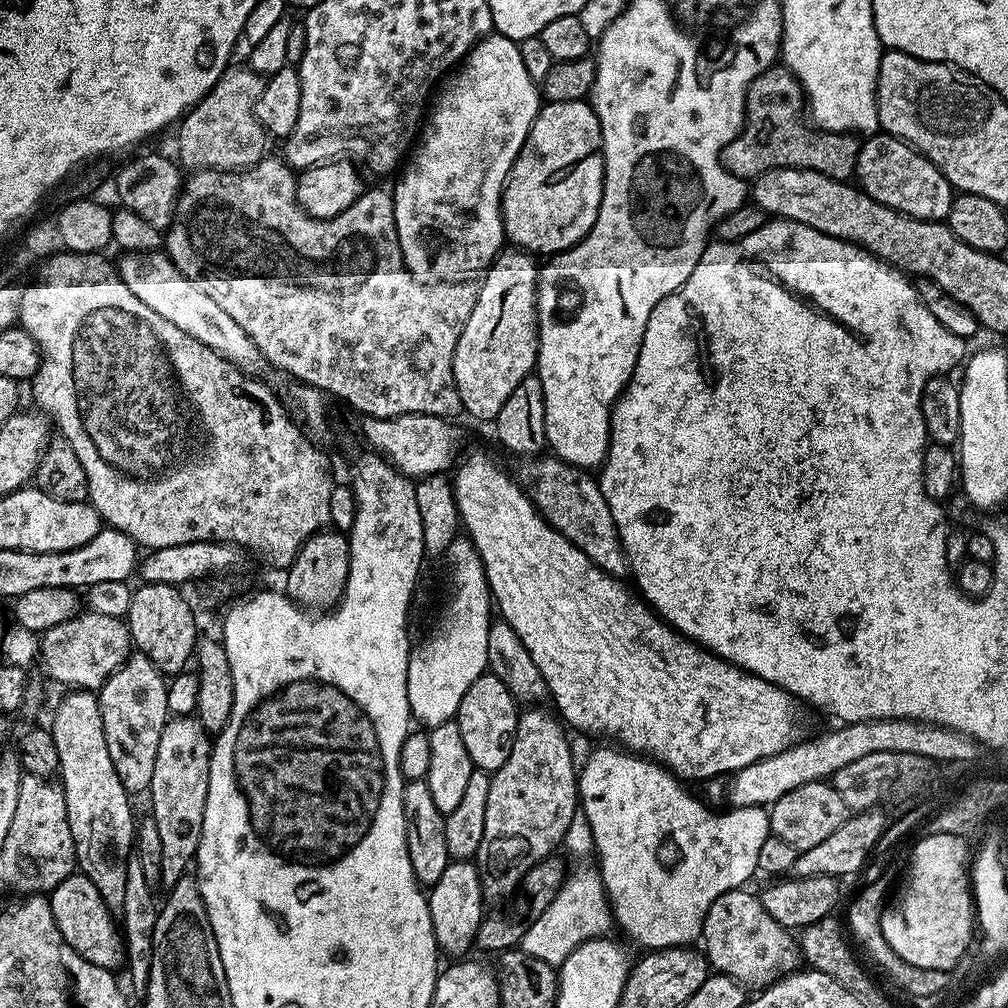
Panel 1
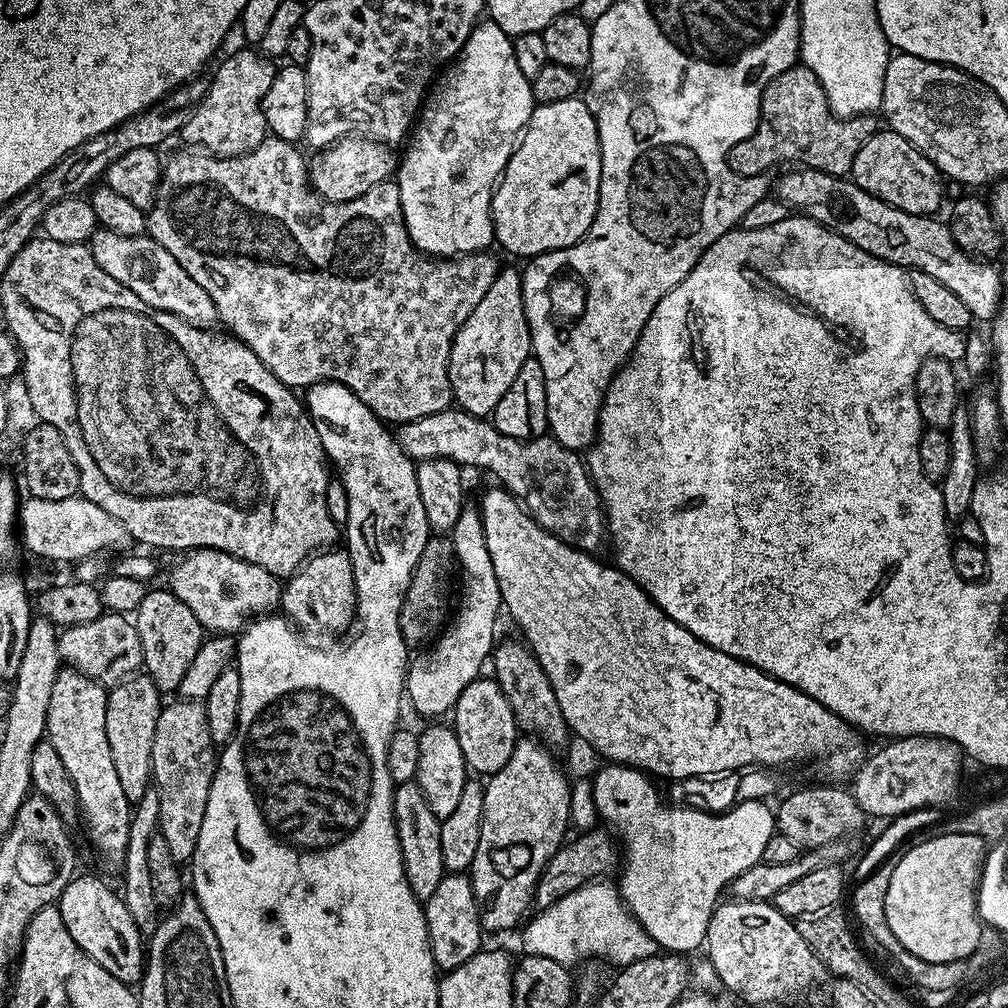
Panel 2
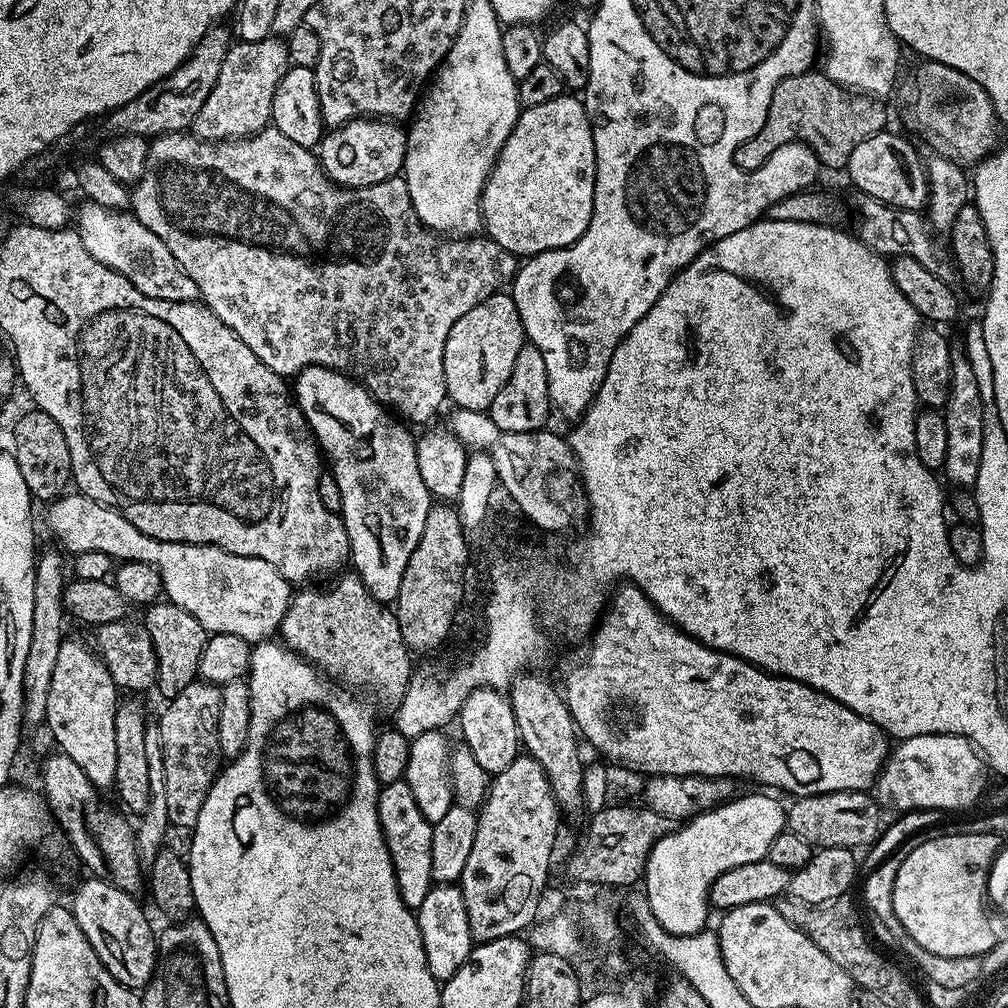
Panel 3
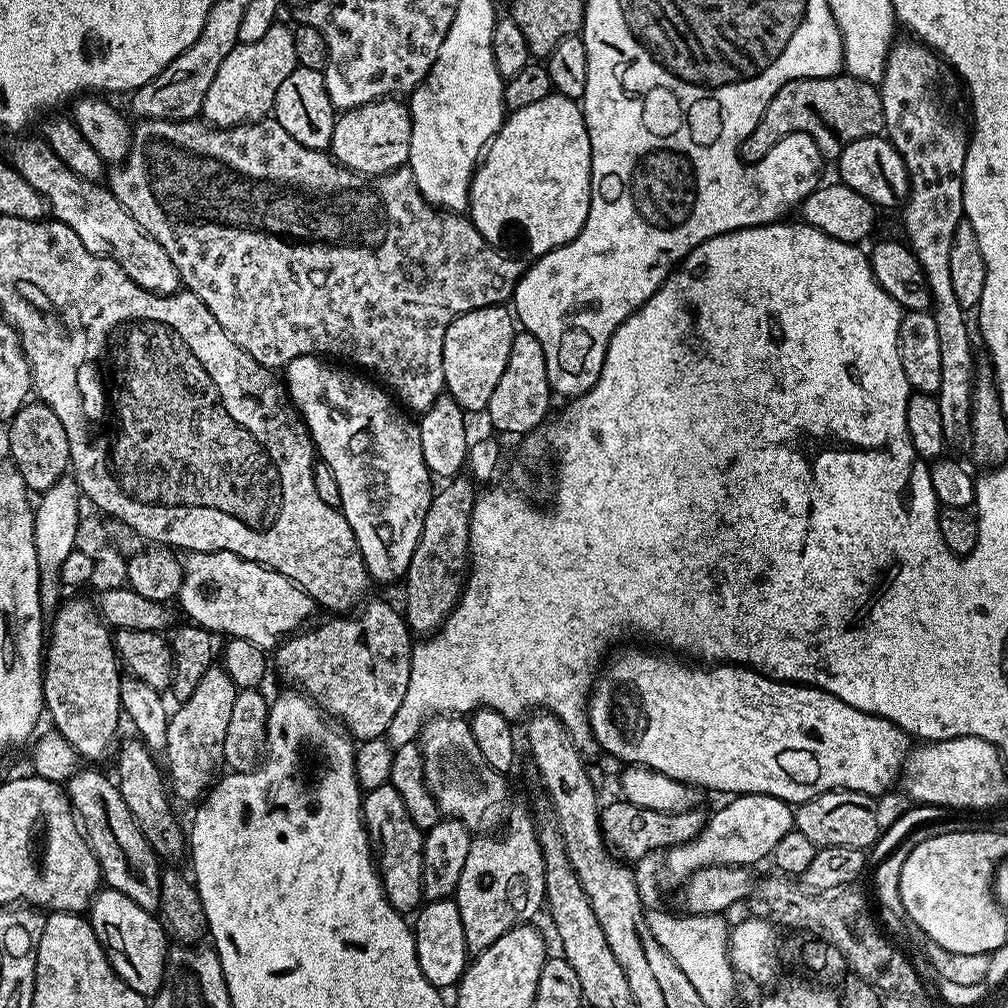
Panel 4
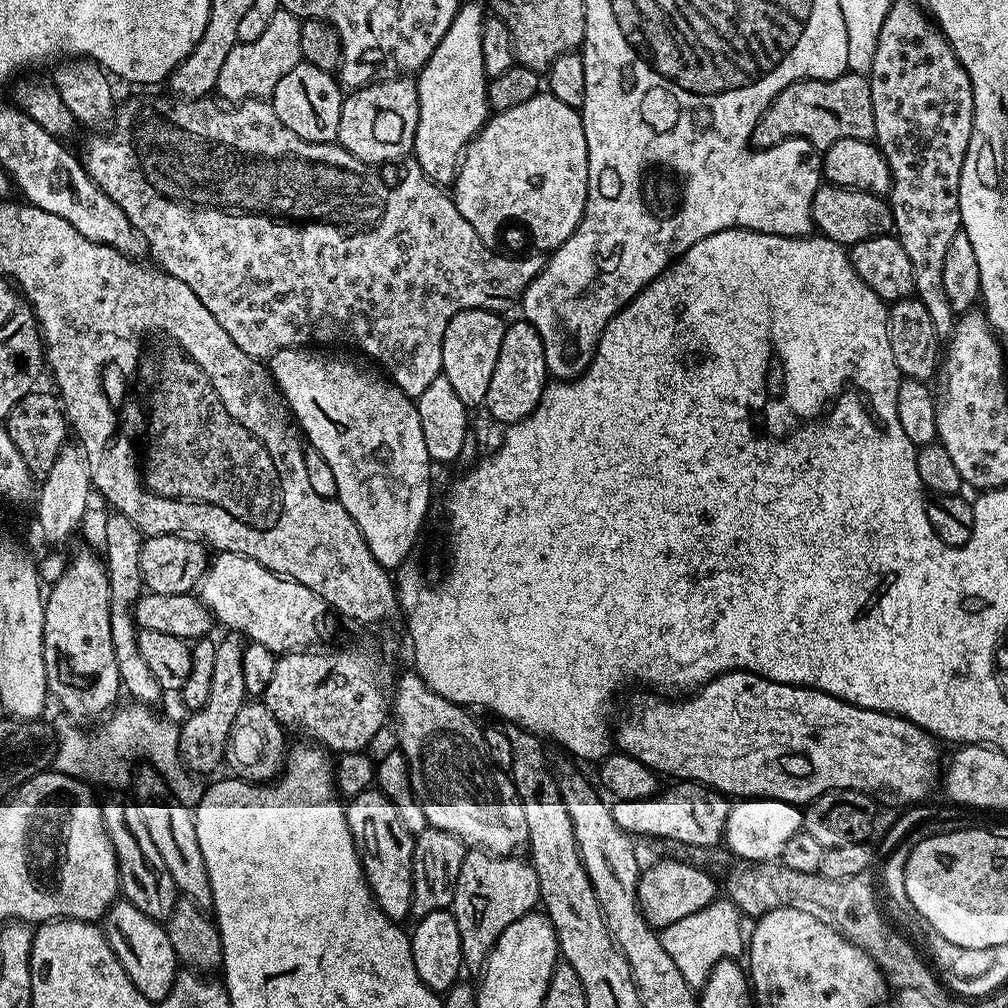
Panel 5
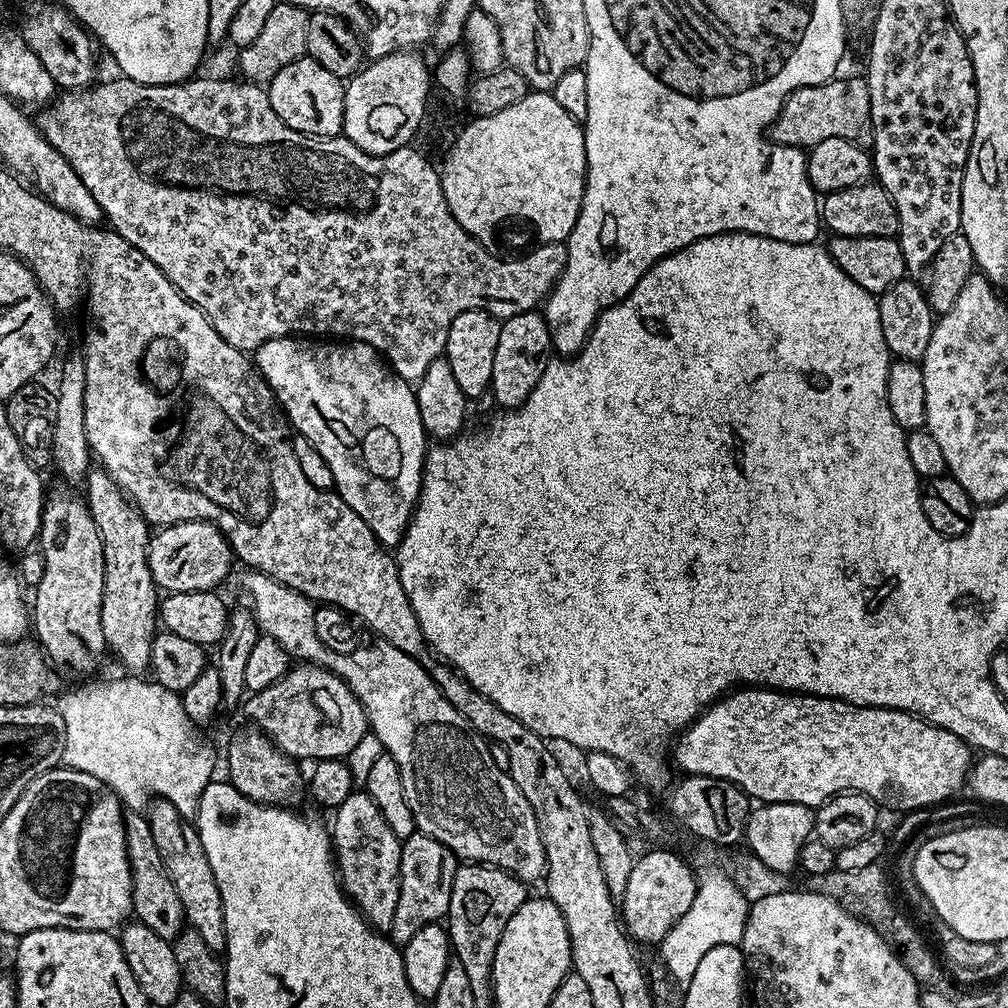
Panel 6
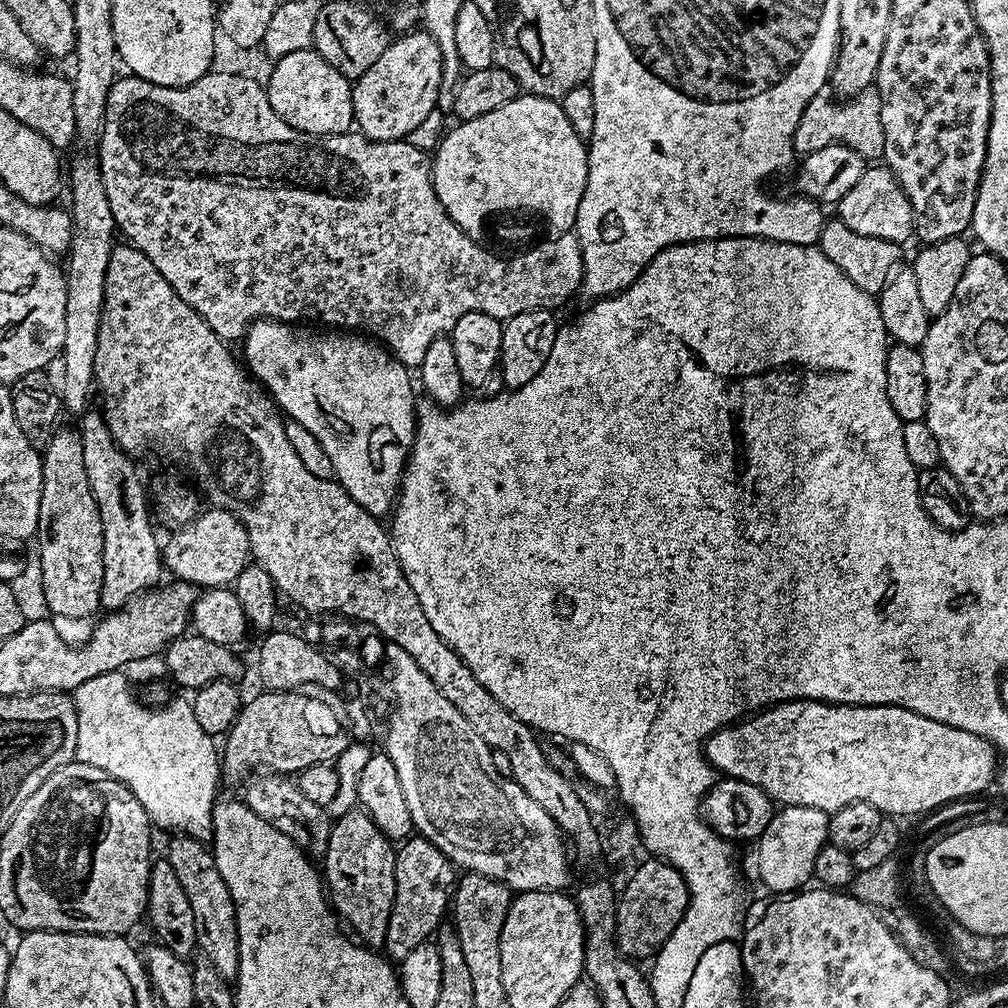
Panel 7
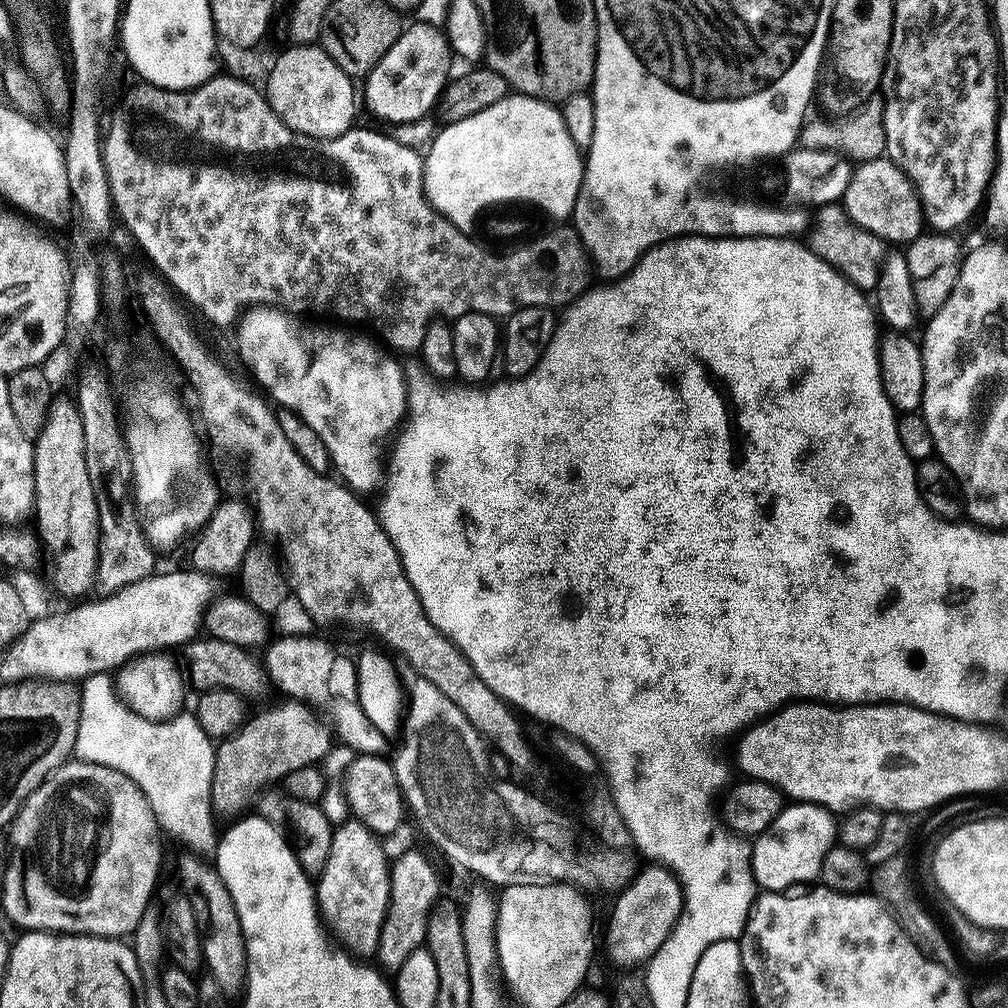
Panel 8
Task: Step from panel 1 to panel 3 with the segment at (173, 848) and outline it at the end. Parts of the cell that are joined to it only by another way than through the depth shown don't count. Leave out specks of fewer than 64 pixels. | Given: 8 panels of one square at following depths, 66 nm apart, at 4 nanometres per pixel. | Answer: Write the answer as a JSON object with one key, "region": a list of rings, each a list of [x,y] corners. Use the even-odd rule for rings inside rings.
{"region":[[[194,682],[165,704],[168,705],[158,717],[158,723],[169,825],[173,829],[191,830],[196,827],[198,814],[202,814],[202,802],[206,802],[206,794],[212,789],[222,767],[218,742],[218,712],[222,710],[222,694],[215,684]]]}

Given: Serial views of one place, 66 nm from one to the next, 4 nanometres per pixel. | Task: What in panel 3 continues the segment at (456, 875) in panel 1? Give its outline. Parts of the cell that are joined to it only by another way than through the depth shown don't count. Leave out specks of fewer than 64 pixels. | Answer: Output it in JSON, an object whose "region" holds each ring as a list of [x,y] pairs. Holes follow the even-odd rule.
{"region":[[[456,884],[434,886],[430,894],[426,894],[426,902],[422,902],[422,906],[415,909],[415,913],[430,974],[434,974],[438,982],[454,978],[454,974],[458,974],[458,970],[470,958],[474,947],[470,918],[466,912],[462,890]]]}

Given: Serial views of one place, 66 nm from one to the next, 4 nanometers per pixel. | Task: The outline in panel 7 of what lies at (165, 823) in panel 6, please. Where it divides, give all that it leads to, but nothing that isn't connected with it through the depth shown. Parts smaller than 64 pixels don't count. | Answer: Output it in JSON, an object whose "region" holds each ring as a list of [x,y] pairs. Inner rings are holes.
{"region":[[[176,834],[168,844],[166,859],[178,874],[178,886],[186,890],[190,907],[194,910],[197,949],[215,966],[223,980],[232,982],[240,971],[240,943],[236,933],[236,904],[216,865],[209,845],[188,835]]]}

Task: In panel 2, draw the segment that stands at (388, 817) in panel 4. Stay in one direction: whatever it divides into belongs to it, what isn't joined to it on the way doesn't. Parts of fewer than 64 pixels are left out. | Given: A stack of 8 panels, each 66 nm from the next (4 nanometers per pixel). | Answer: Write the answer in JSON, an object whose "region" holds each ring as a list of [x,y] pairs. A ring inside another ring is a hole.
{"region":[[[415,780],[395,785],[392,794],[392,813],[396,819],[396,833],[402,850],[406,878],[410,882],[410,890],[417,900],[423,902],[430,898],[430,894],[434,894],[434,890],[438,890],[438,882],[442,882],[446,874],[442,862],[441,820],[430,810],[430,802],[426,802]]]}

